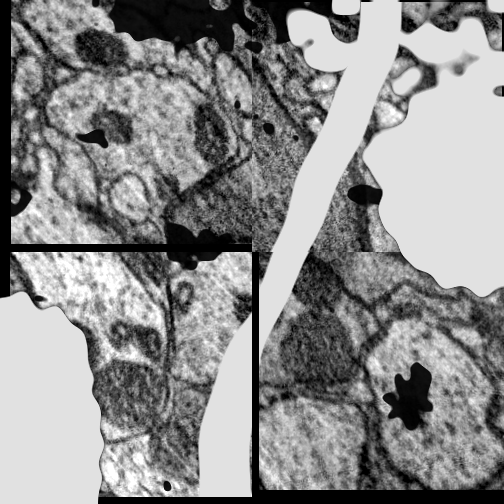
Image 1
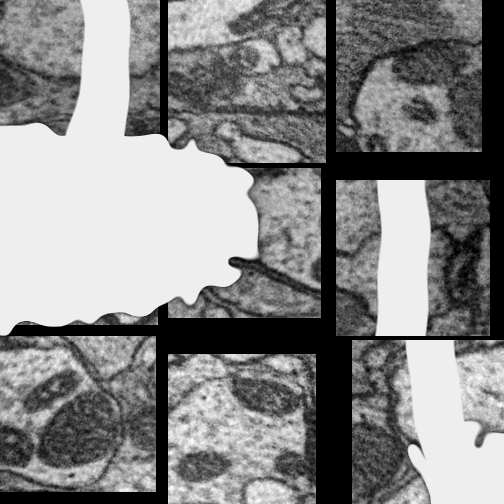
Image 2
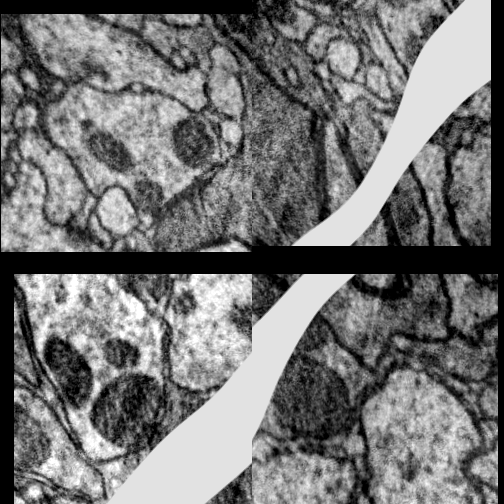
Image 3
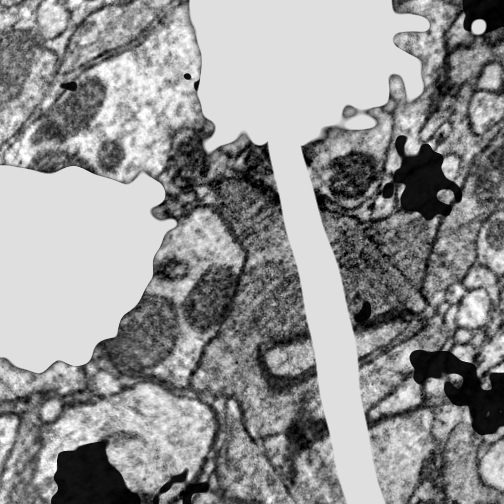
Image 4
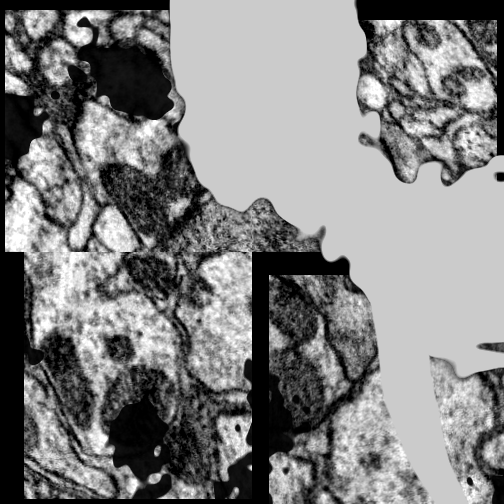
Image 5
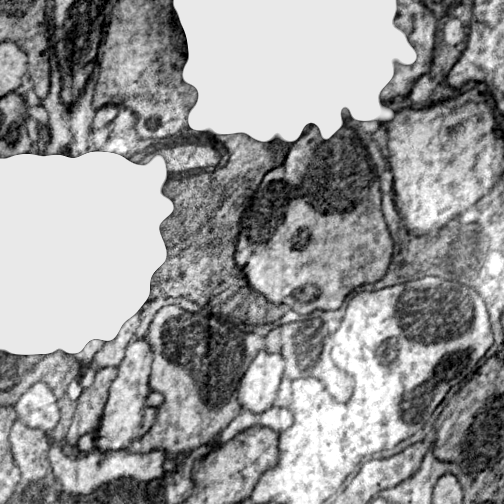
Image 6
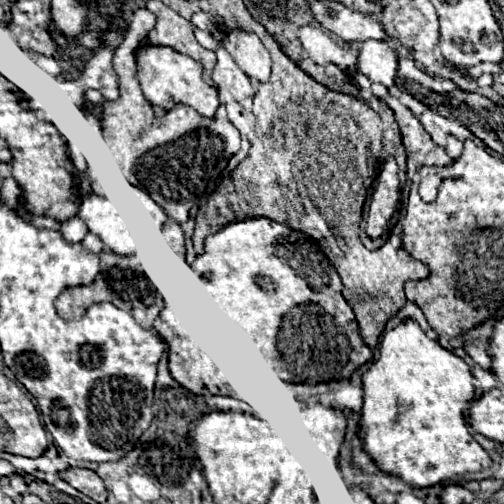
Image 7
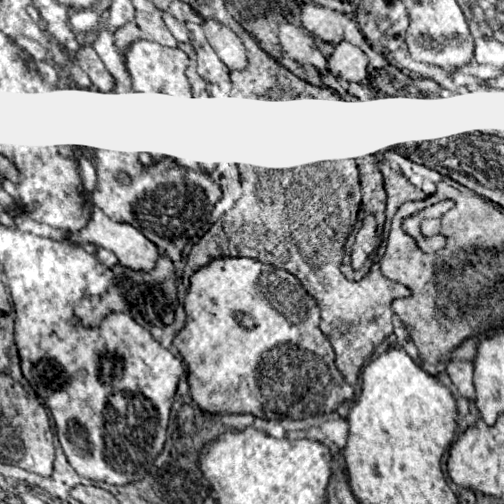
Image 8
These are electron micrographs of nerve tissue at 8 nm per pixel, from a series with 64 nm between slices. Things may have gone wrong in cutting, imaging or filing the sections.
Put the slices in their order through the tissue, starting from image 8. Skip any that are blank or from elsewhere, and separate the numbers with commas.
8, 7, 6, 5, 4, 3, 2, 1

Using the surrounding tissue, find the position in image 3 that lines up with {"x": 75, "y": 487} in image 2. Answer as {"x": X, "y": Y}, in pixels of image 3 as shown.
{"x": 91, "y": 451}

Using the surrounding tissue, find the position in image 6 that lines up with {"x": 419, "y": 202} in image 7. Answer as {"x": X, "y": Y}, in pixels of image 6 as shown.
{"x": 169, "y": 126}

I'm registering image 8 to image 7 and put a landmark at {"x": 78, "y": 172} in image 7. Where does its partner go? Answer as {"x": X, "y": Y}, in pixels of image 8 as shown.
{"x": 88, "y": 189}

